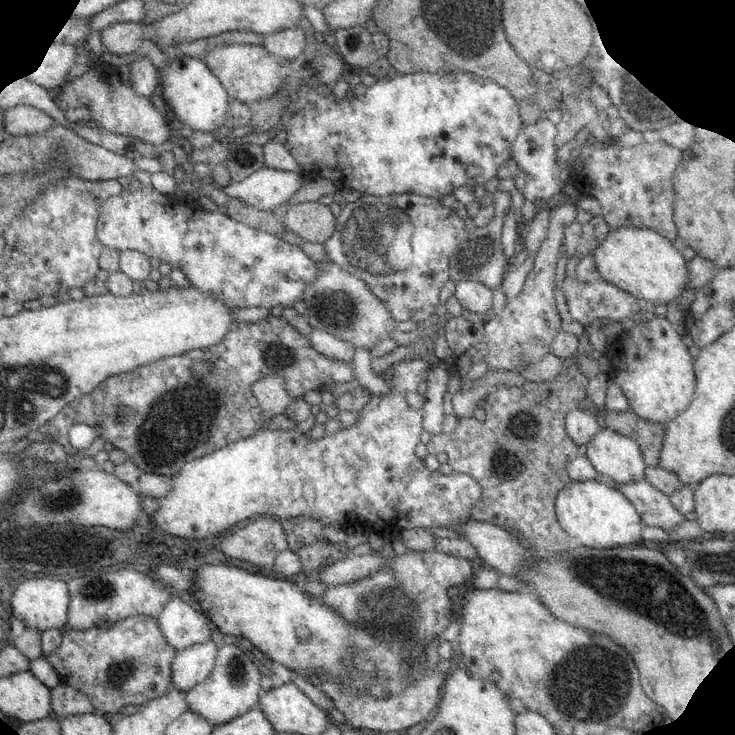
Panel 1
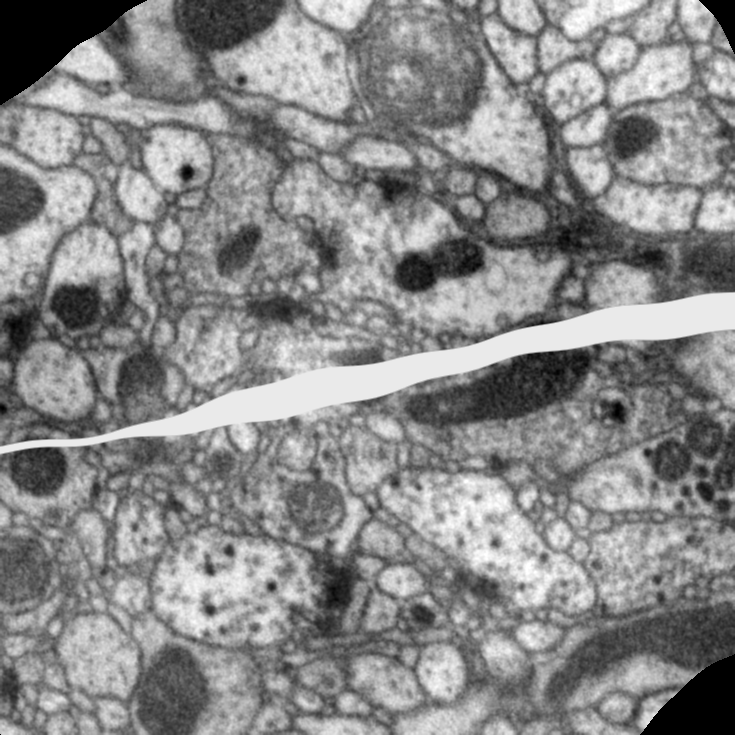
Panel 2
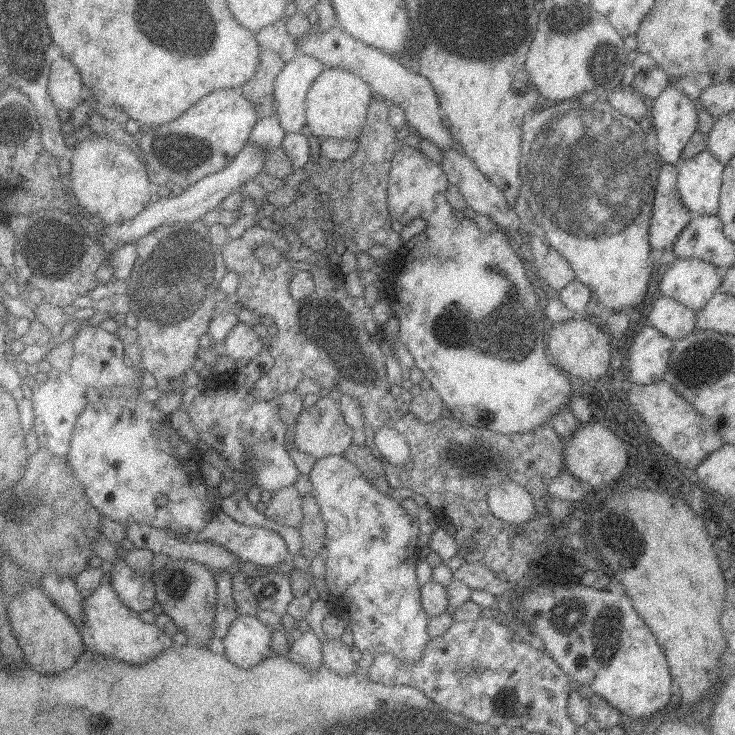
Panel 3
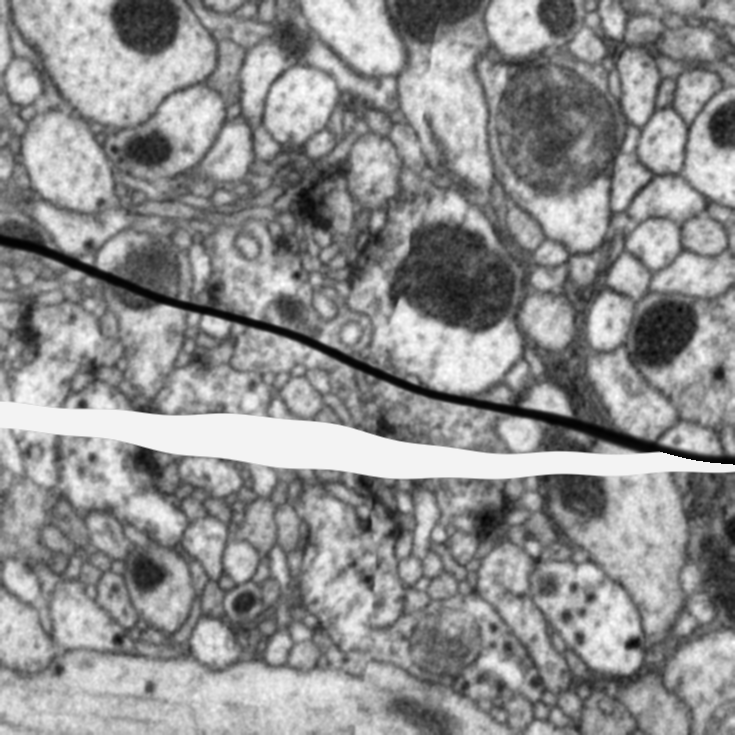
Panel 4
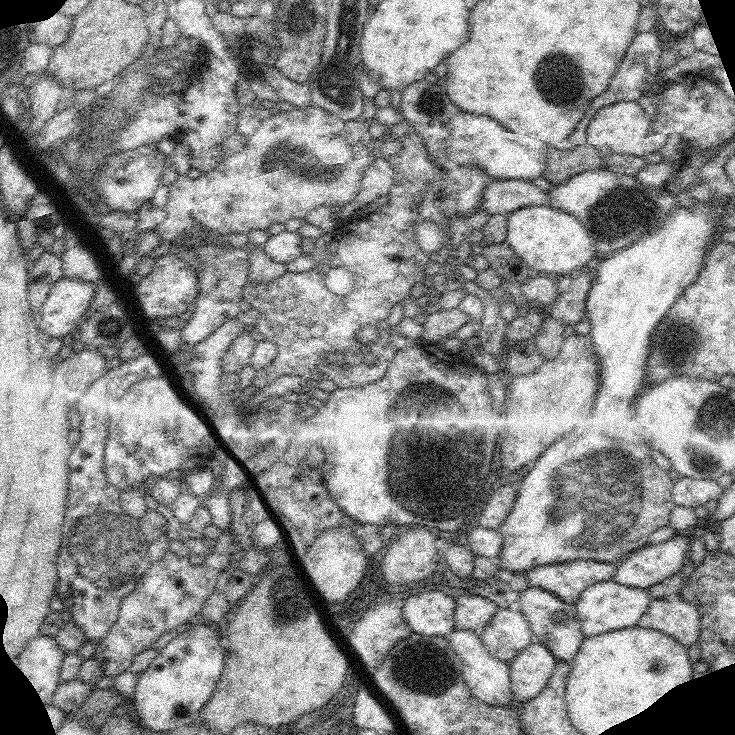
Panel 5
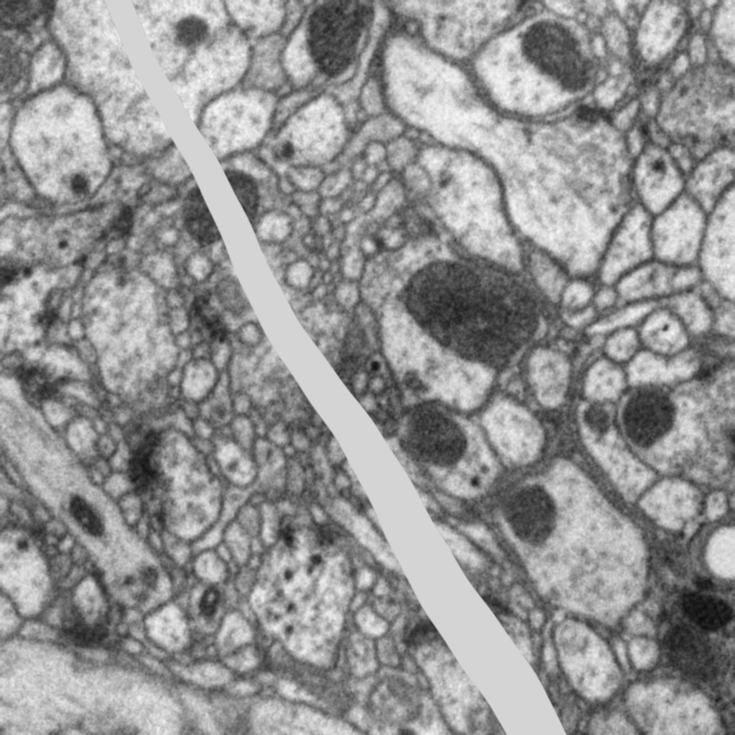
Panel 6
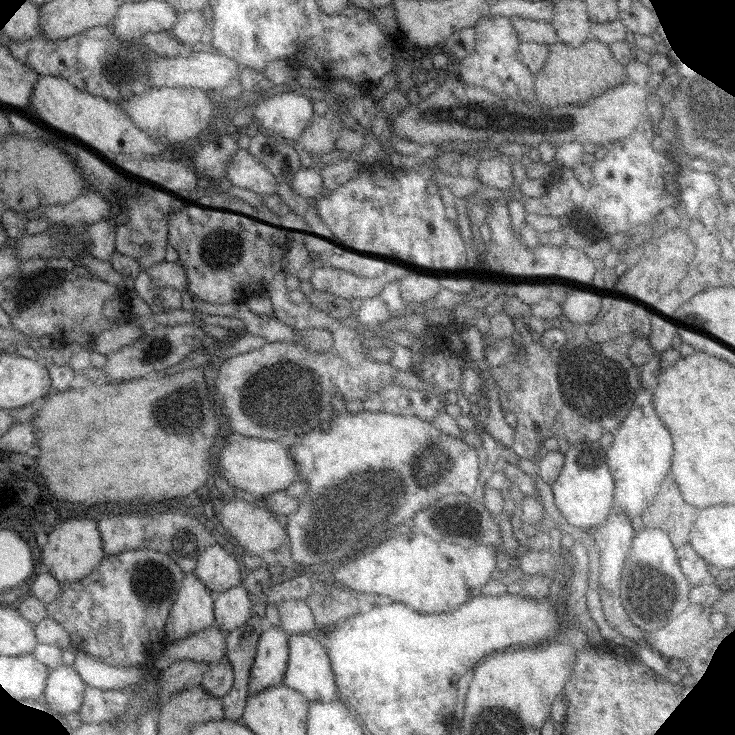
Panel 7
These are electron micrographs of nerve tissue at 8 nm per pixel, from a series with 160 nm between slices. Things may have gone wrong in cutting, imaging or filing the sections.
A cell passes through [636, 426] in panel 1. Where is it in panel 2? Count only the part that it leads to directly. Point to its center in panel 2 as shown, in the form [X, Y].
[107, 210]

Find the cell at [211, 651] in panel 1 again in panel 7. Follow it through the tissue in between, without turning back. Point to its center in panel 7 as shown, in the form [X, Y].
[232, 608]

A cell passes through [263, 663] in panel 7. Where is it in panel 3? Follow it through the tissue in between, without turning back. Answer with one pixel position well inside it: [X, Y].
[702, 238]

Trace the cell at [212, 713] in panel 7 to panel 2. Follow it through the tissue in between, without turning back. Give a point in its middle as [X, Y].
[649, 27]

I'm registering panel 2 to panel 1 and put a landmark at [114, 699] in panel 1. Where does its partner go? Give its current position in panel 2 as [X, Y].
[688, 98]

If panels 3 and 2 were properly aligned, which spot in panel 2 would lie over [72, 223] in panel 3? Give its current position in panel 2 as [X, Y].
[37, 425]

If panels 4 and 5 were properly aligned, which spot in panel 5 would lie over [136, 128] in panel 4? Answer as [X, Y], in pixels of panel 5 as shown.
[451, 98]

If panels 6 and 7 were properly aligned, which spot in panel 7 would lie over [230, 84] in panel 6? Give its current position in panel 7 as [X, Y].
[675, 460]

